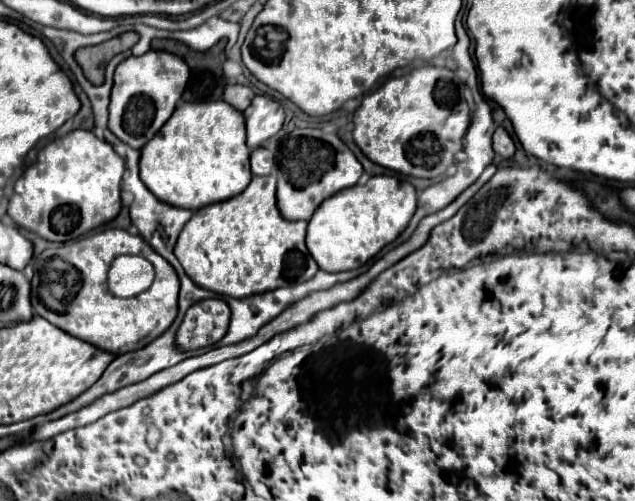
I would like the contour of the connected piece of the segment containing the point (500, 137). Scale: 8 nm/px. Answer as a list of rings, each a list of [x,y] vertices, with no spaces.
[[[497,127],[495,135],[493,135],[493,149],[497,155],[501,155],[505,159],[511,159],[515,155],[515,143],[503,127]]]

